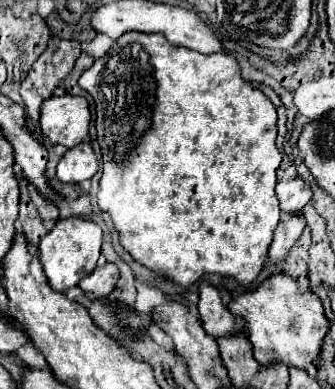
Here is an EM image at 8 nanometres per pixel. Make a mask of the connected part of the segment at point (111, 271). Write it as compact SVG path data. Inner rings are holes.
M101 264L89 276L79 282L83 292L91 292L95 298L107 298L119 280L119 268L115 264Z

